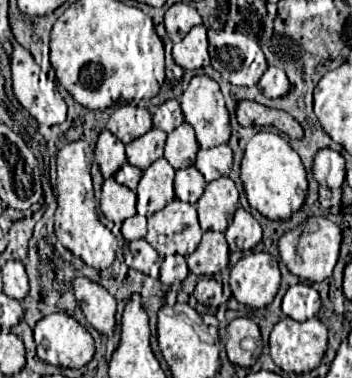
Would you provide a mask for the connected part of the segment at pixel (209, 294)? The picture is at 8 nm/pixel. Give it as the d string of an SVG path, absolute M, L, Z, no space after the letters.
M202 278L195 287L195 299L205 307L218 308L225 303L222 284L215 279Z

